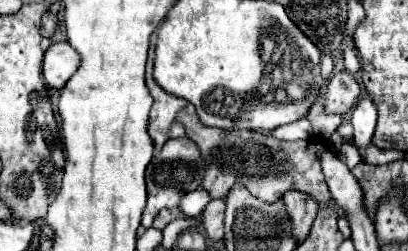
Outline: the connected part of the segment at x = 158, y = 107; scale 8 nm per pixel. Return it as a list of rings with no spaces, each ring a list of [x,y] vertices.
[[[154,46],[148,52],[148,64],[146,64],[146,86],[154,98],[148,132],[150,132],[150,138],[154,140],[154,148],[162,150],[164,142],[168,140],[170,126],[176,120],[176,114],[186,106],[186,100],[180,100],[168,92],[162,92],[162,88],[152,78],[152,64],[154,64]]]

